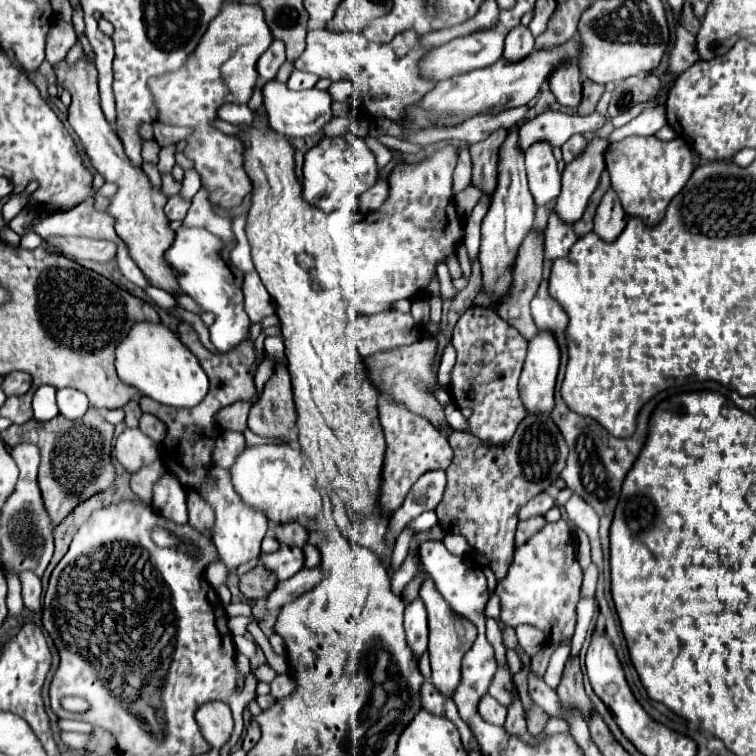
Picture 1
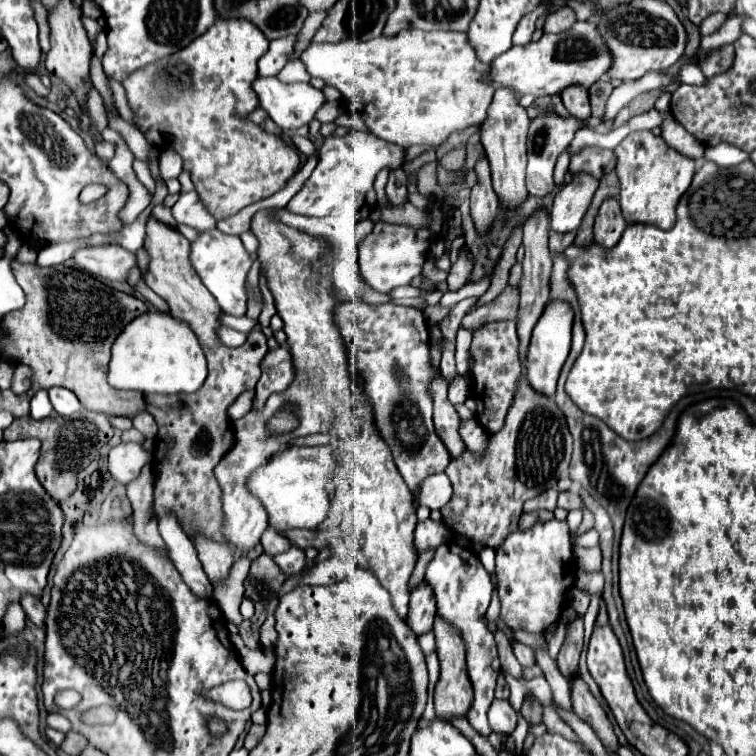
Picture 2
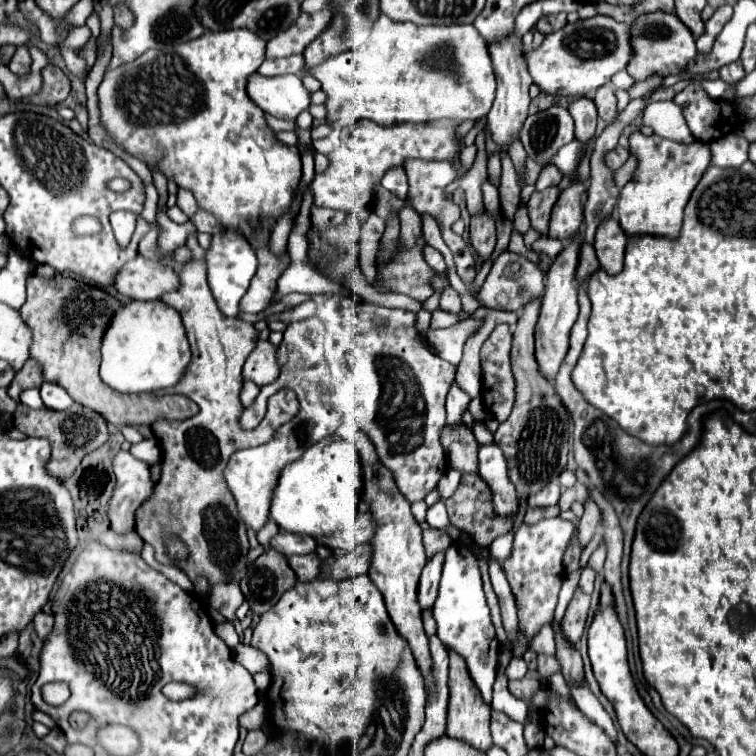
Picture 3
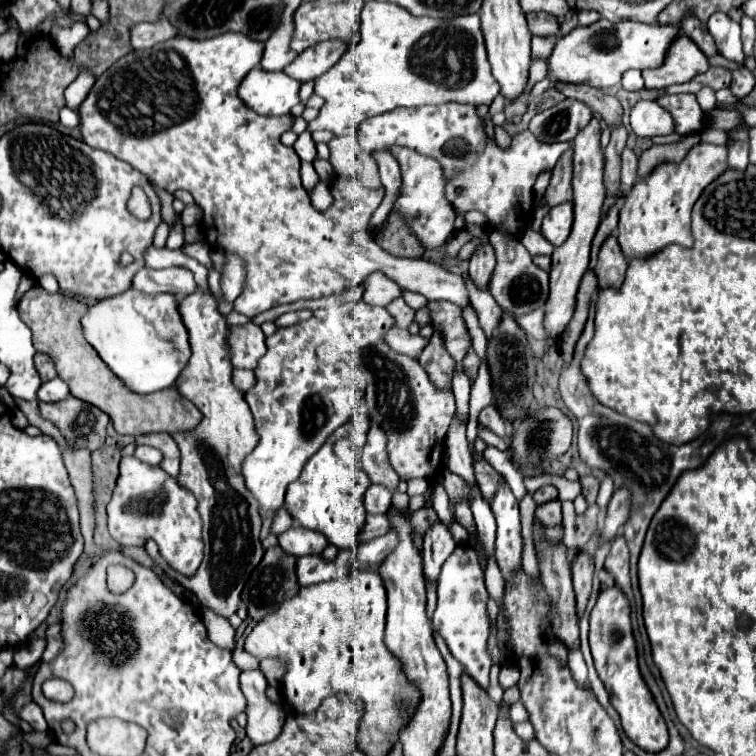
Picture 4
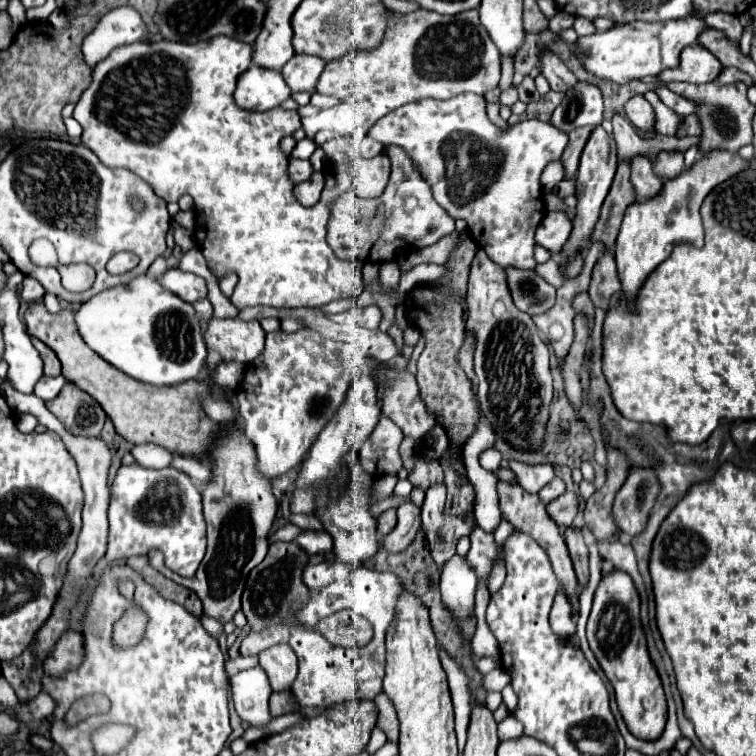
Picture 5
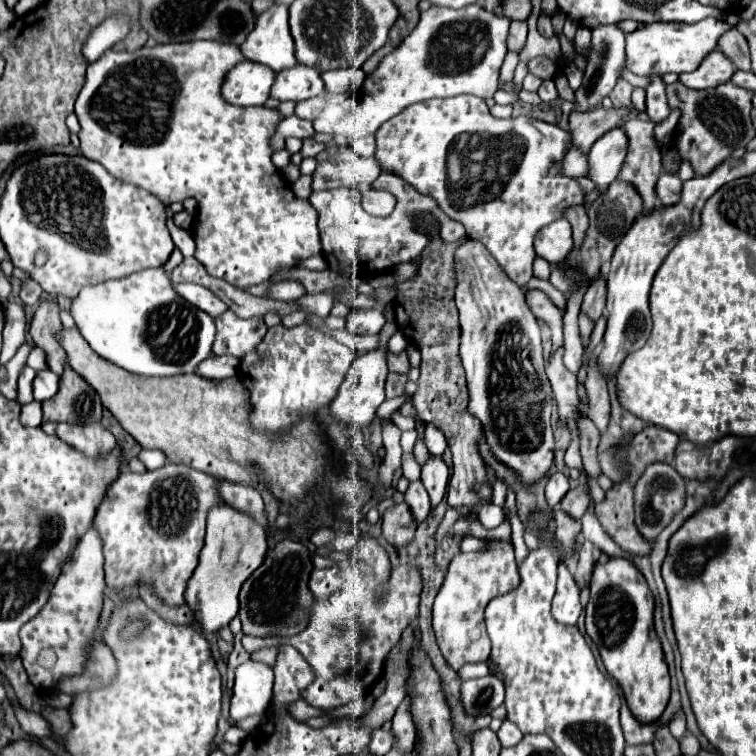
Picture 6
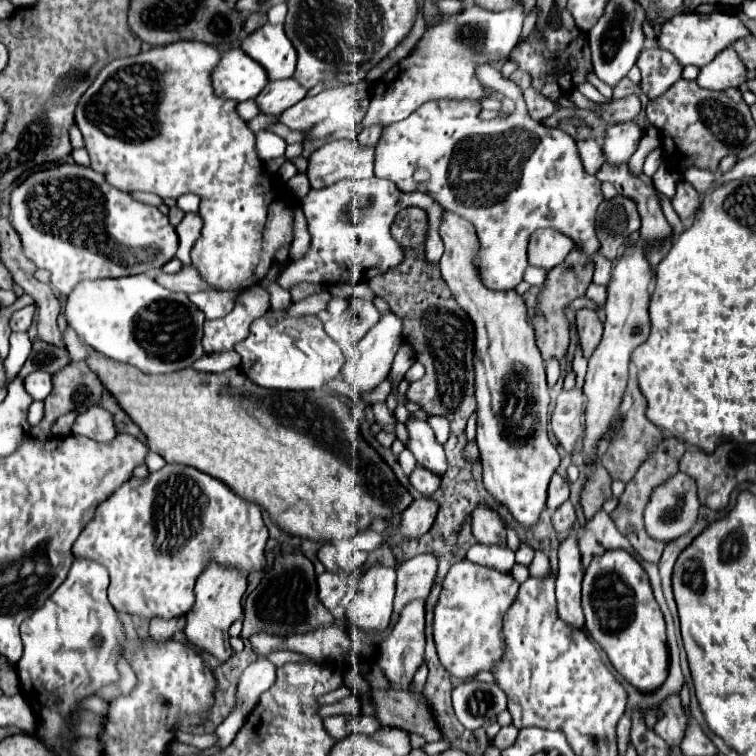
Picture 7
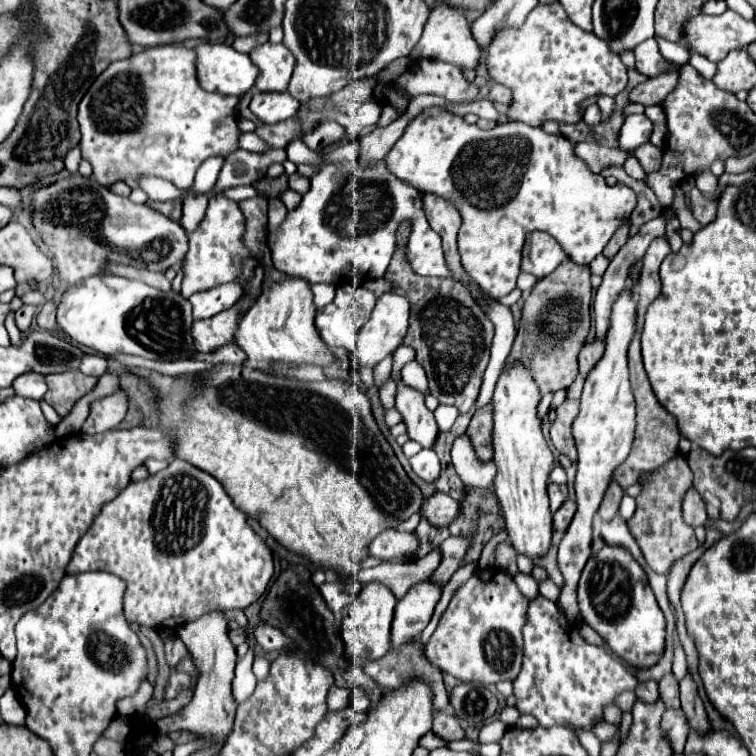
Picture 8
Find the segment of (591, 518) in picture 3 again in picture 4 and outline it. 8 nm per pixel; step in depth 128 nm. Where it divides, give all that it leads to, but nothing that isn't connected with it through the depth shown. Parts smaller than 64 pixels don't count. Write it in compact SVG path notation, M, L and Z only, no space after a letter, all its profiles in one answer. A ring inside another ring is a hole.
M582 476L582 478L580 478L580 486L582 486L582 496L586 498L586 502L588 502L588 504L594 504L600 482L598 482L596 478L592 478L592 476Z

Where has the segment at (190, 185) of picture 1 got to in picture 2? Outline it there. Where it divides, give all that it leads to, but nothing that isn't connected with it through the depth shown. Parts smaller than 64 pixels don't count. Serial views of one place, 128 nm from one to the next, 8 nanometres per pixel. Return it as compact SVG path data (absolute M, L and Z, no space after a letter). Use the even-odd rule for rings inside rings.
M196 190L190 192L182 192L178 202L172 206L172 214L176 218L176 222L188 224L196 230L200 228L214 228L216 220L206 212L206 208L202 206L202 202L198 202L198 194Z

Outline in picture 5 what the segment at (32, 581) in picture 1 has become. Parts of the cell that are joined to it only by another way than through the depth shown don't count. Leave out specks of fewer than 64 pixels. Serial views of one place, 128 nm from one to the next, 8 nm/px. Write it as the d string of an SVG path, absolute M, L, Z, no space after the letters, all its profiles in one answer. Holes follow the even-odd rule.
M66 630L58 642L54 644L52 652L46 656L44 660L44 672L50 676L60 676L66 670L72 670L80 664L84 656L84 648L82 648L82 636L80 632L74 630Z

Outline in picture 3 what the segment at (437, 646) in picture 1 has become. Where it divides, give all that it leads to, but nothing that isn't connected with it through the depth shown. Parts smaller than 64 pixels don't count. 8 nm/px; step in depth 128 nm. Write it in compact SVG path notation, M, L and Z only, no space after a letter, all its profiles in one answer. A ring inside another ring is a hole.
M448 650L448 658L450 658L450 668L448 668L450 698L448 698L448 712L446 712L446 734L462 738L468 744L472 744L474 748L488 750L492 746L492 738L490 738L490 706L486 706L482 702L482 696L480 696L476 684L472 682L470 674L468 674L464 658L454 650Z

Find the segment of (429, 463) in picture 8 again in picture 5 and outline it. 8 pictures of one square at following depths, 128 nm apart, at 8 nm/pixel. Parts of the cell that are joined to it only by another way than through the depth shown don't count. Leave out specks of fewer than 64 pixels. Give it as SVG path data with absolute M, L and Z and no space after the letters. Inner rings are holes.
M408 500L398 508L398 524L388 536L384 536L382 548L388 550L390 554L398 554L410 546L418 530L420 530L420 508L414 506L412 500Z

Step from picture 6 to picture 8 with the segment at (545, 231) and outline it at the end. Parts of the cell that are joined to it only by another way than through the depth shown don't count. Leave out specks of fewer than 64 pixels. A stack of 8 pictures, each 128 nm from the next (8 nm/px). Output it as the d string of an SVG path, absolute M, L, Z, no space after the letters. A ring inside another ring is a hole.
M530 232L524 244L522 270L534 274L536 278L542 278L554 272L558 264L562 264L566 258L566 252L550 234Z

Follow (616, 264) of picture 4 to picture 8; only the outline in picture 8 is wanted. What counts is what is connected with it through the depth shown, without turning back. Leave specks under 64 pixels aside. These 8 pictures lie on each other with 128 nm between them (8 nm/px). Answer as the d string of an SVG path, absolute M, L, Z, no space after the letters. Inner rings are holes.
M594 338L592 342L584 344L584 348L578 354L582 376L586 376L590 372L590 368L596 364L596 360L602 356L602 352L604 352L604 342L598 340L598 338Z

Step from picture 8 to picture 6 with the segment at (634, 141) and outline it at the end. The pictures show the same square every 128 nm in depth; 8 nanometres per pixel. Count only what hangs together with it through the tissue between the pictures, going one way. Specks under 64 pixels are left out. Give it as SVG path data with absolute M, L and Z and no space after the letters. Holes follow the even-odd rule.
M612 128L600 136L588 152L588 178L596 184L598 192L604 192L620 172L626 156L626 140L620 128Z

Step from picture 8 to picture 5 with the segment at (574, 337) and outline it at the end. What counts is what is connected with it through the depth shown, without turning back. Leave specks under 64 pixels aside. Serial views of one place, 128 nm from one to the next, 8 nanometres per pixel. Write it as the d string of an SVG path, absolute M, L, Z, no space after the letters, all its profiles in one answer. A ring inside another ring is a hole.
M622 158L622 160L618 160L616 176L614 176L610 192L604 200L600 220L598 220L598 224L592 232L592 240L602 240L606 244L606 248L612 248L614 240L618 236L620 224L622 224L624 210L634 200L636 200L634 198L634 188L630 184L630 160Z

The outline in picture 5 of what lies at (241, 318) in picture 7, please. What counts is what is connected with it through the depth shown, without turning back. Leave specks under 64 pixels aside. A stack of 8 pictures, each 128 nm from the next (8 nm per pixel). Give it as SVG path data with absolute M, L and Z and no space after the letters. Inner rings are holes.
M212 318L204 332L204 342L226 362L250 364L264 348L264 330L256 320L244 322Z

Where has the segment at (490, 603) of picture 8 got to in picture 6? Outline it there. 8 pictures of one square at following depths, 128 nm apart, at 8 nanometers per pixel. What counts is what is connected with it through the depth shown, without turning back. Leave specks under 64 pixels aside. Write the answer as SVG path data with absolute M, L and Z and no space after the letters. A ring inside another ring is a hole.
M486 538L486 544L490 546L486 552L458 554L450 562L446 580L434 600L432 624L436 640L446 662L454 670L460 670L468 662L484 662L488 658L490 640L484 626L484 608L492 598L516 588L518 584L514 544L498 538Z

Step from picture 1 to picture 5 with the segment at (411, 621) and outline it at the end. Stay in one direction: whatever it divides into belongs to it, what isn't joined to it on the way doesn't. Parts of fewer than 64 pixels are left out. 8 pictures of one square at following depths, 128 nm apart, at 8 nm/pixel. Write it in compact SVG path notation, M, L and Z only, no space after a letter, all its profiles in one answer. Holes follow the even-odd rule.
M438 484L426 492L422 506L422 532L426 534L432 560L442 566L456 554L456 542L460 536L470 534L472 520L462 516L448 516L444 512L446 486Z

